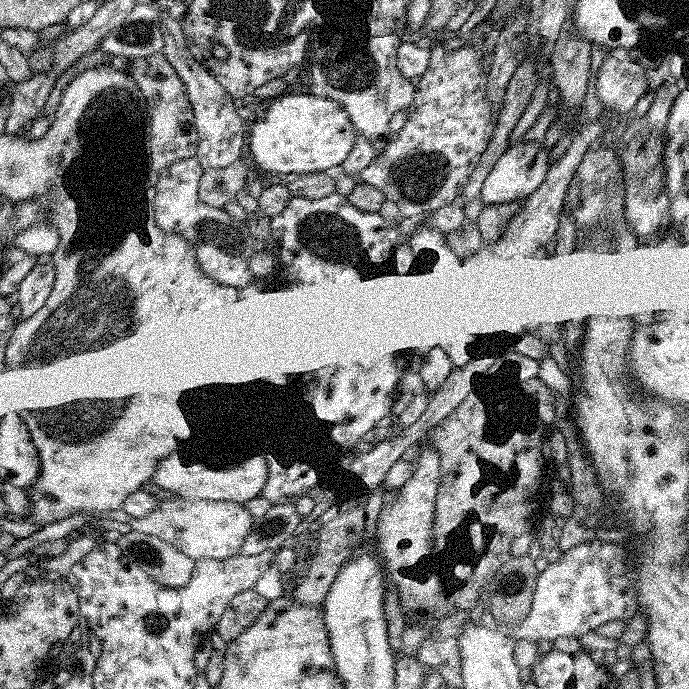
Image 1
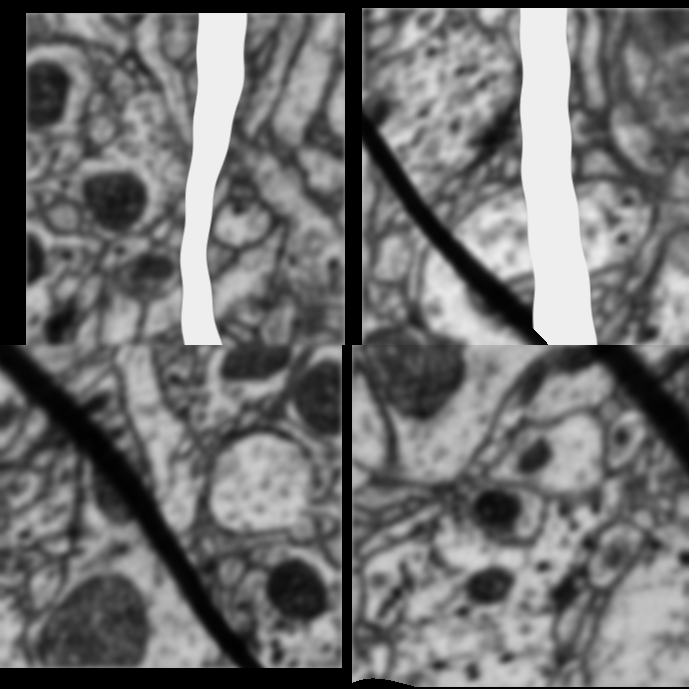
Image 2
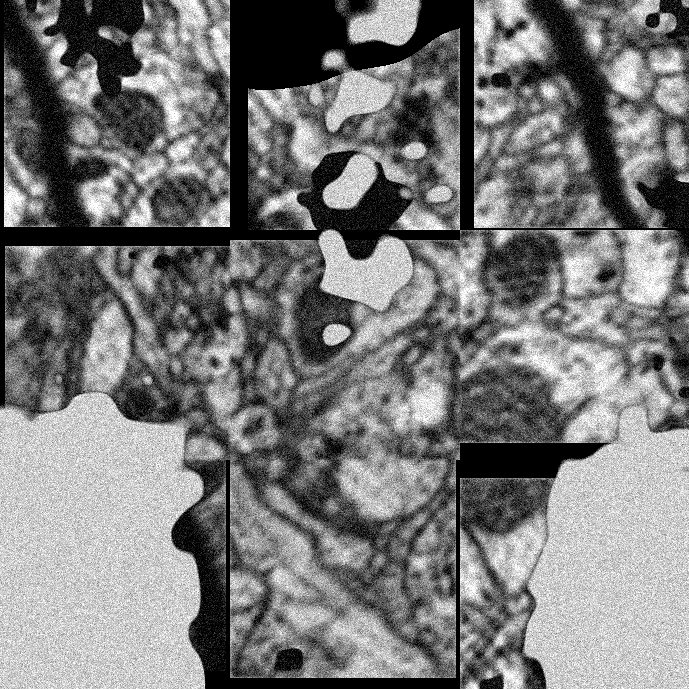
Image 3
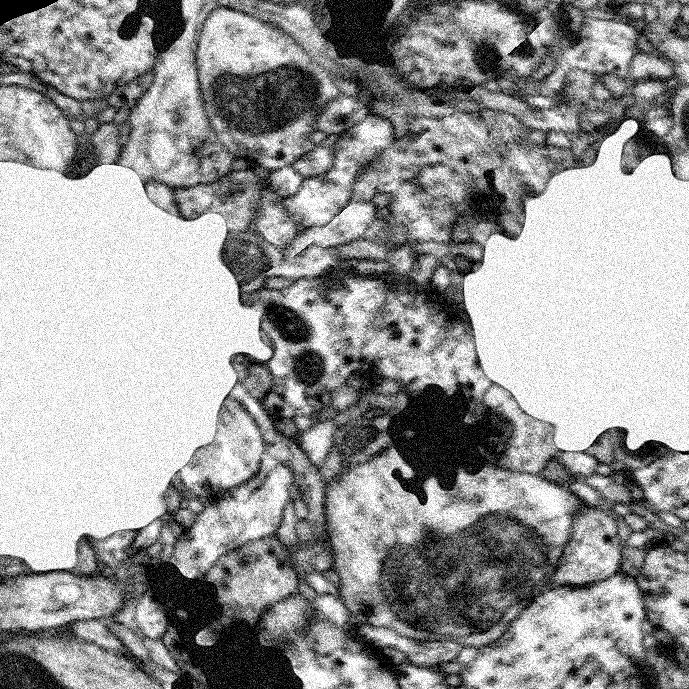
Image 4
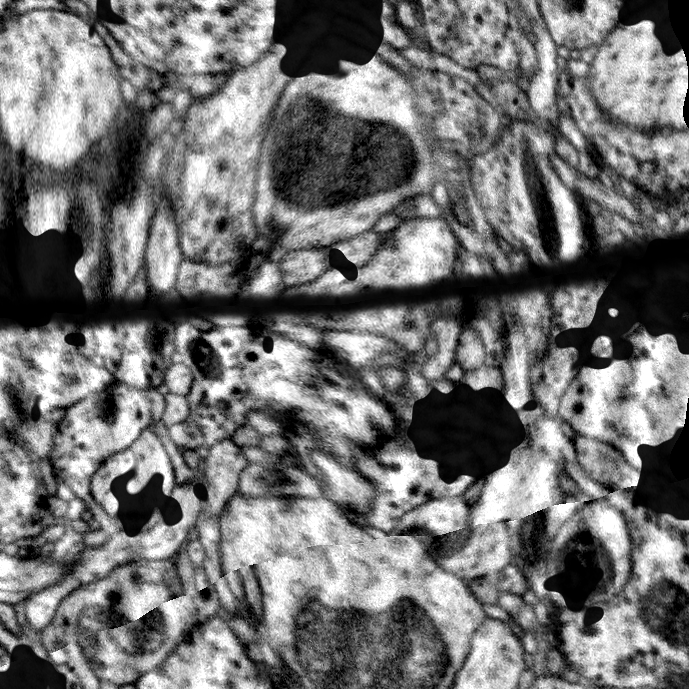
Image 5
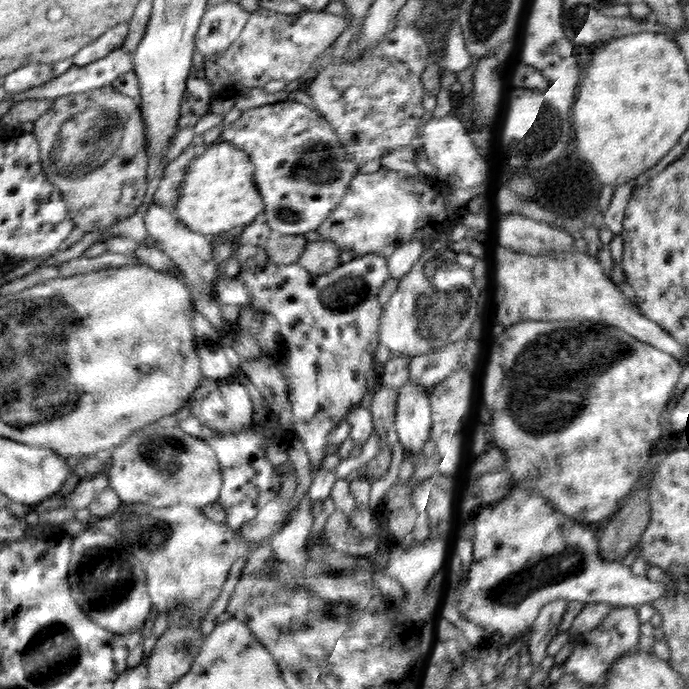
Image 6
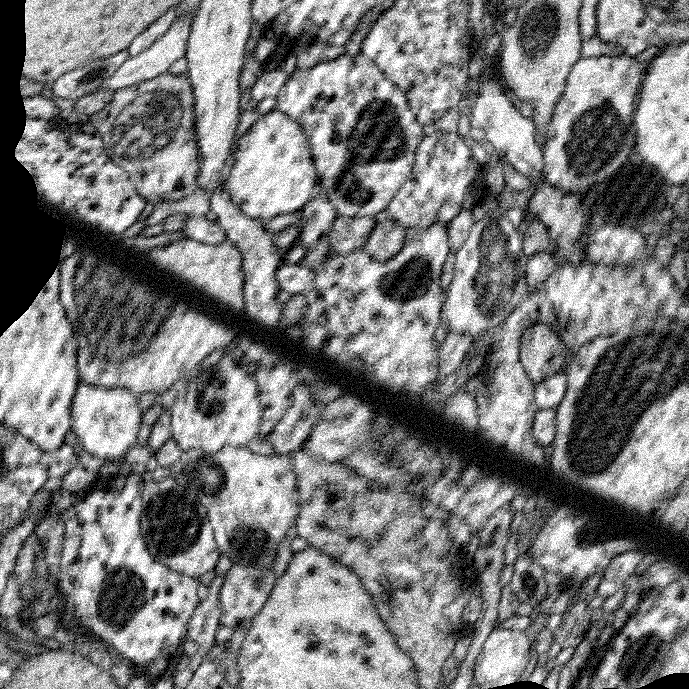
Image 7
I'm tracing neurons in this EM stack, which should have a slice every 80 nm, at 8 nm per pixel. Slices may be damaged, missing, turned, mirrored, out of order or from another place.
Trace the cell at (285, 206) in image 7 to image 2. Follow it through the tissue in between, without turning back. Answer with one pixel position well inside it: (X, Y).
(263, 480)

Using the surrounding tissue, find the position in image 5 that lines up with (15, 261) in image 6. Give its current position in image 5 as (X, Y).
(258, 667)

